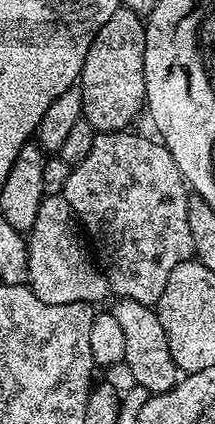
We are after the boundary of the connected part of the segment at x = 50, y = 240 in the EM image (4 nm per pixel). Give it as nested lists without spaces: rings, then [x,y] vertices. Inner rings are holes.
[[[45,195],[39,204],[27,243],[27,285],[46,304],[87,302],[97,304],[110,296],[103,271],[92,261],[91,253],[80,244],[80,232],[69,201],[61,195]]]

